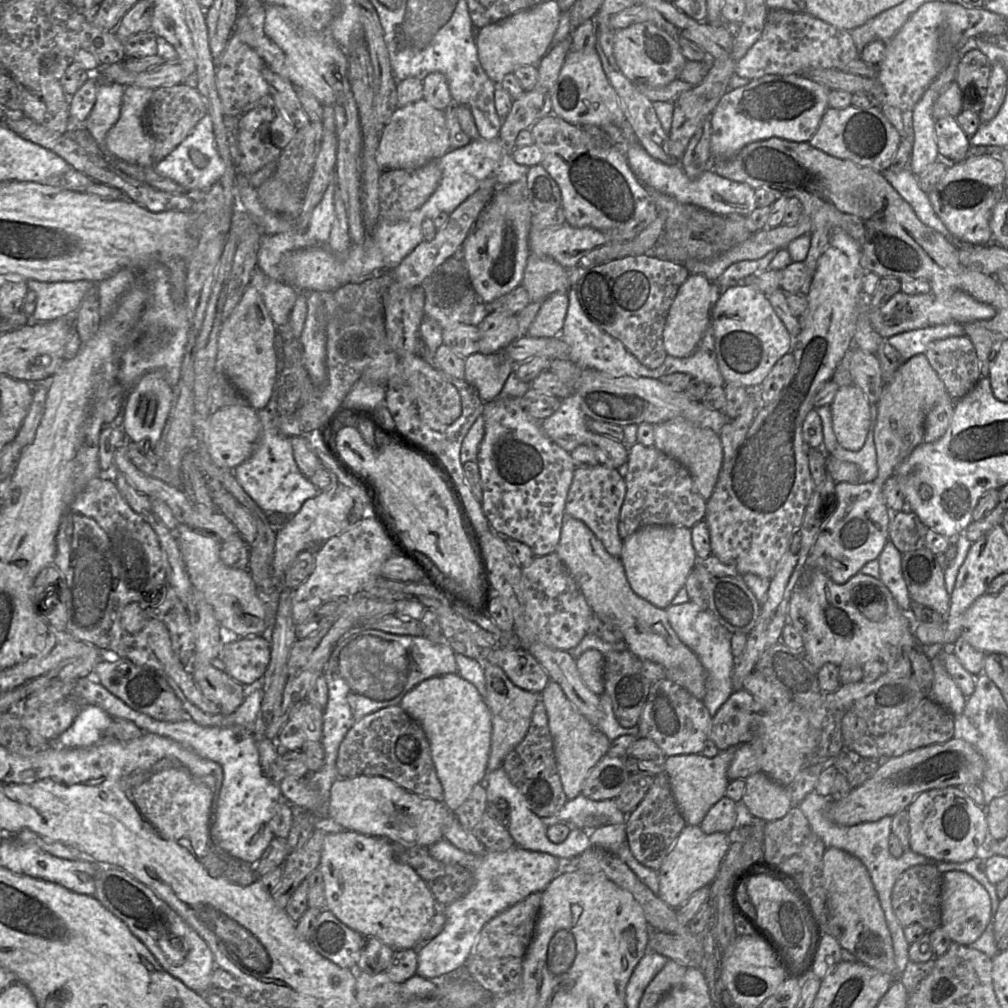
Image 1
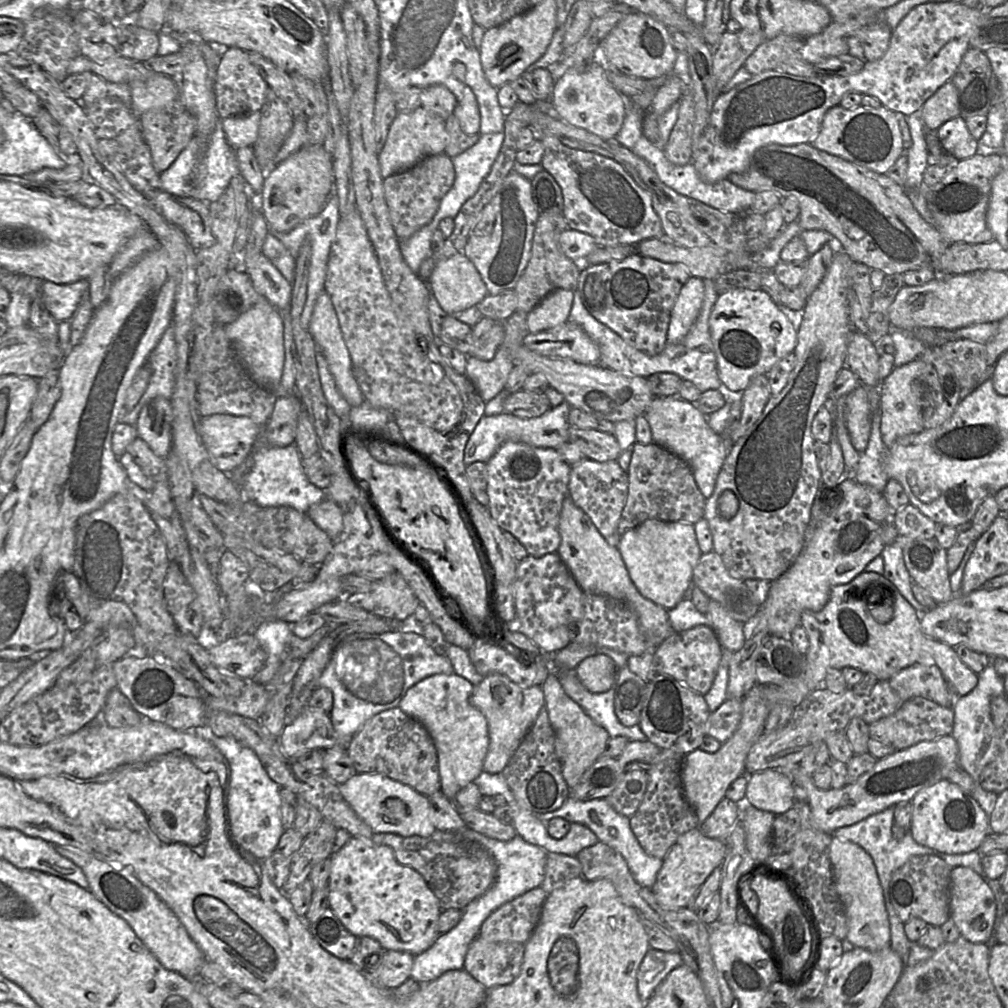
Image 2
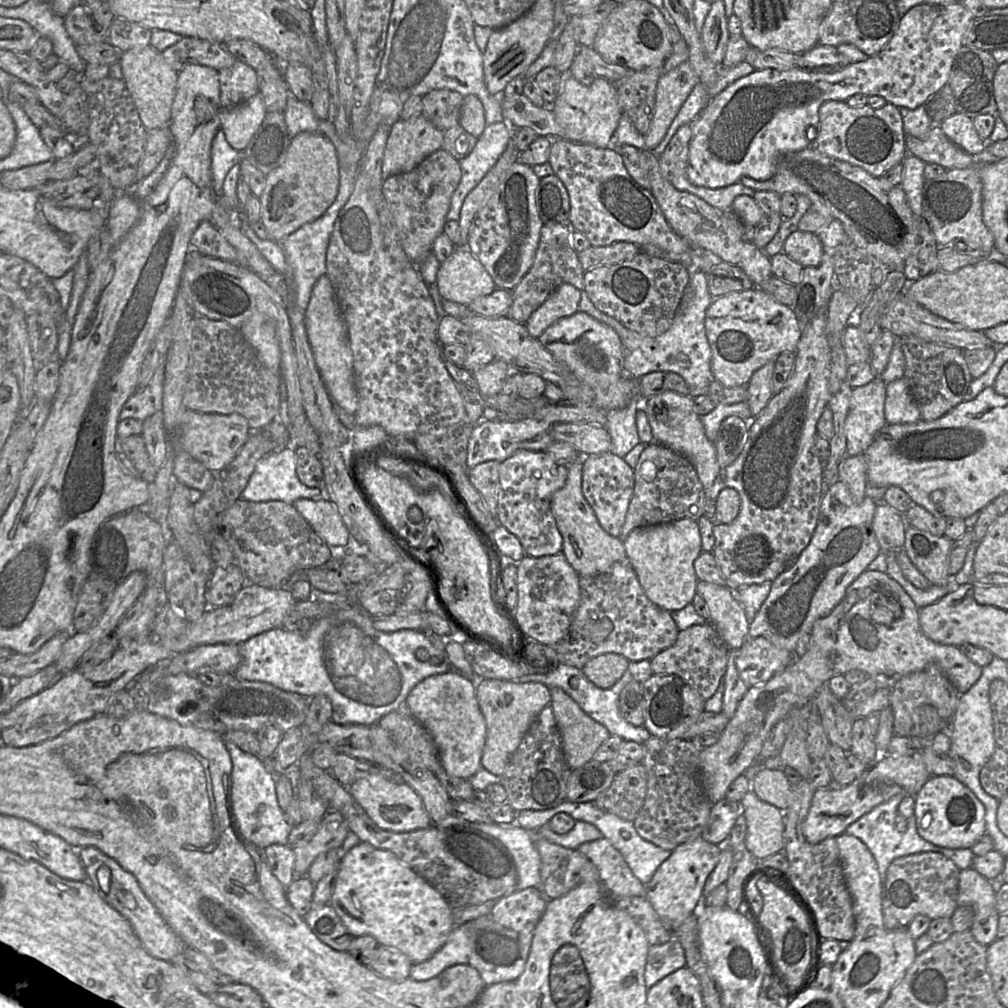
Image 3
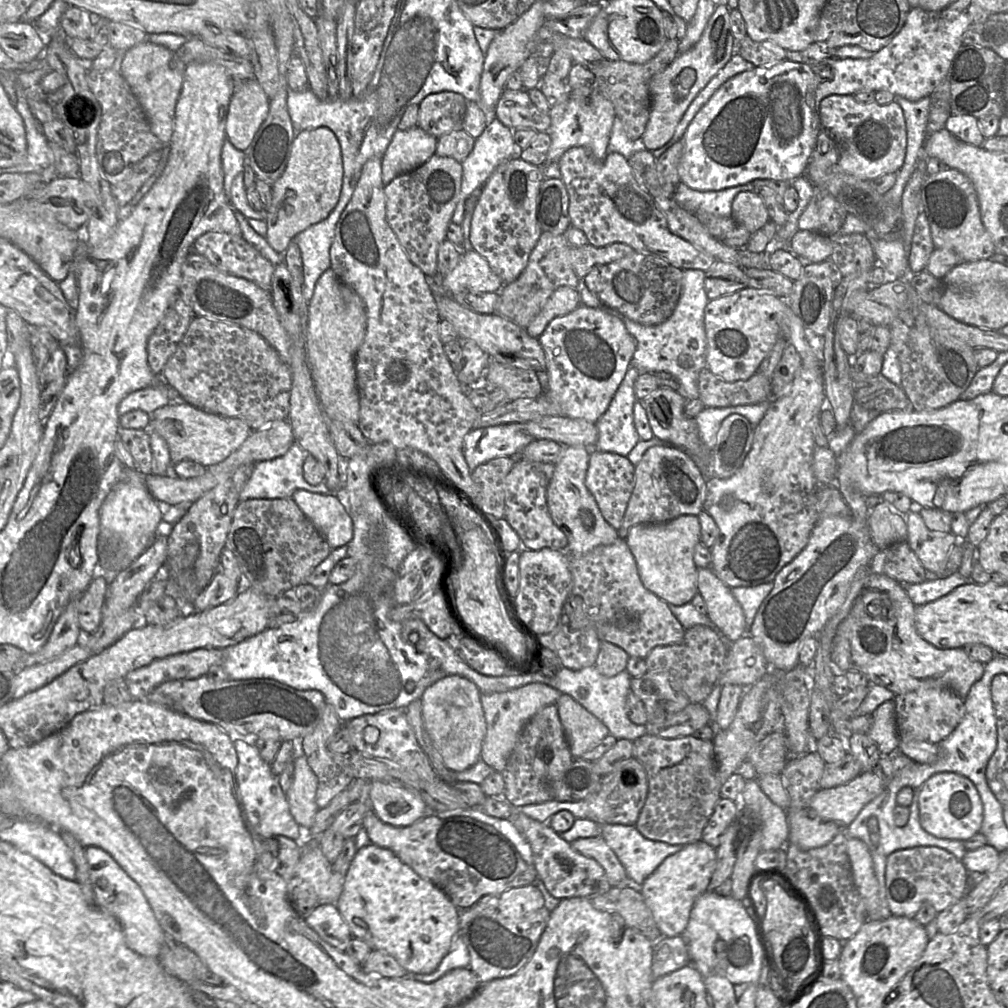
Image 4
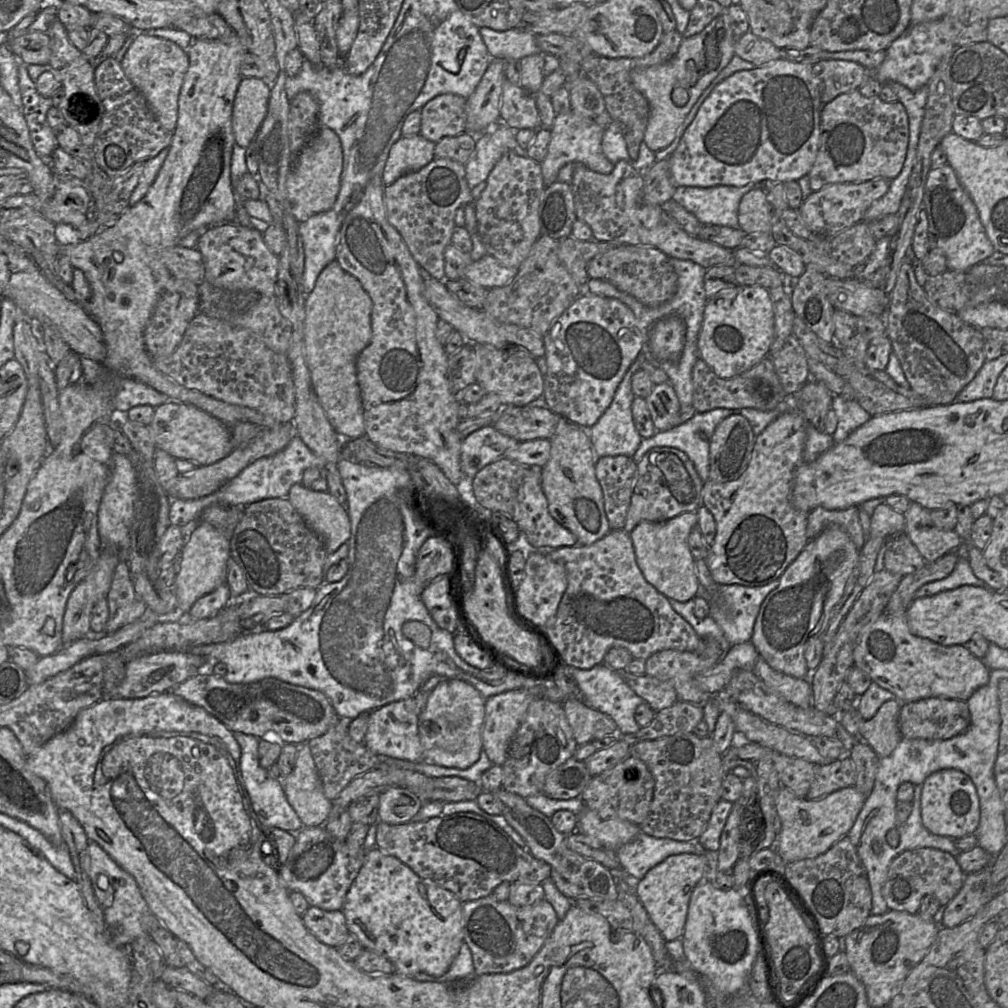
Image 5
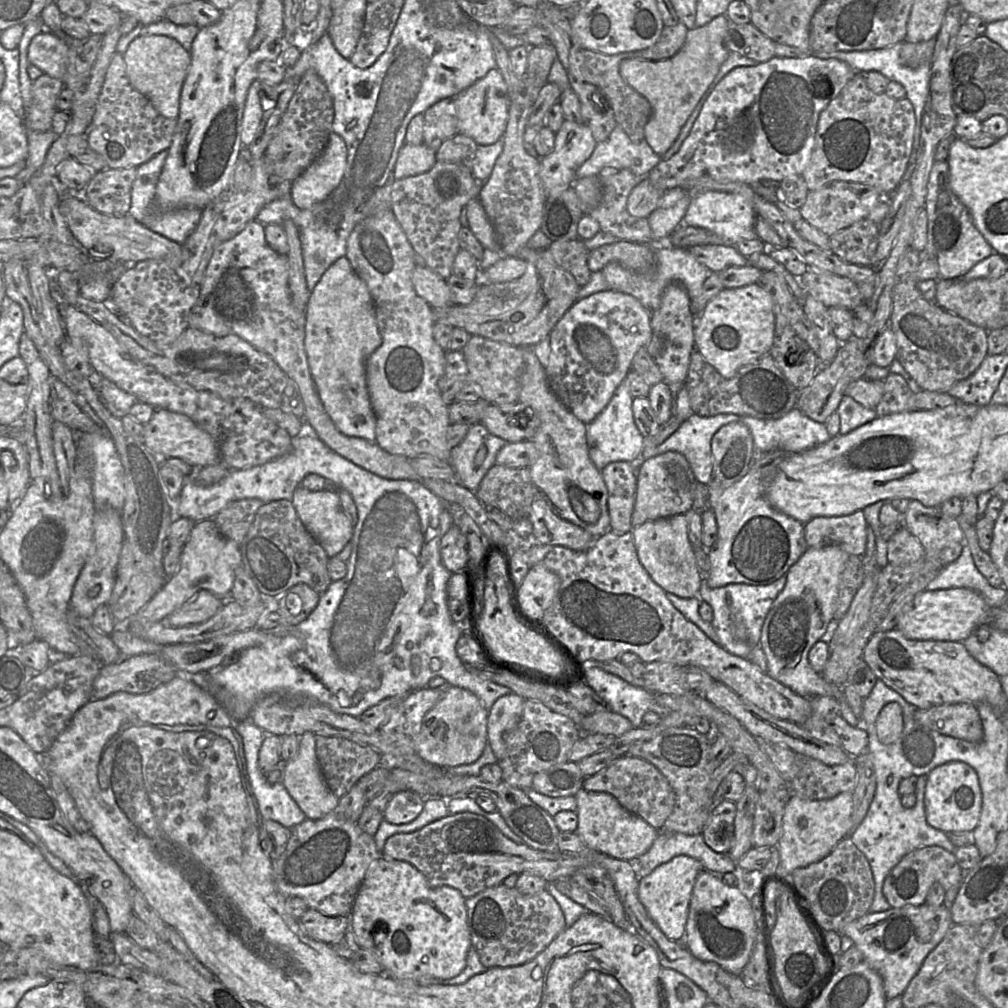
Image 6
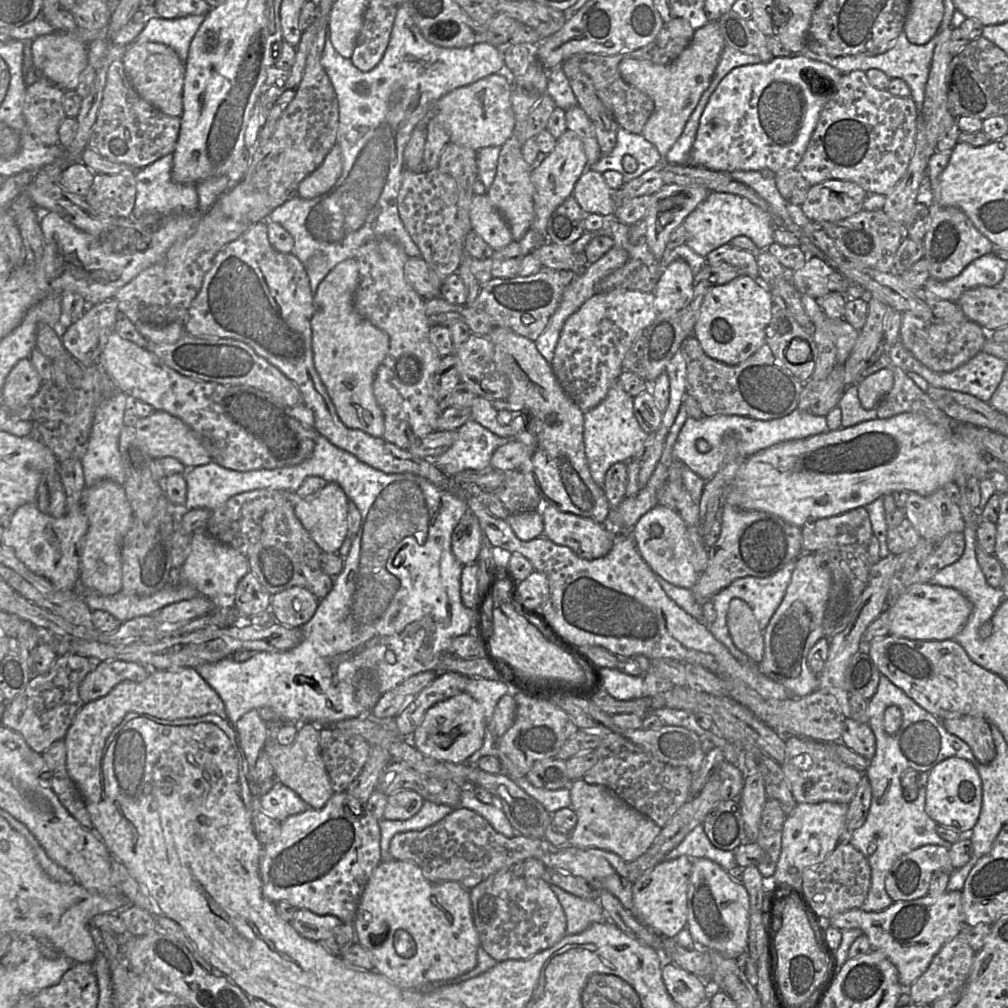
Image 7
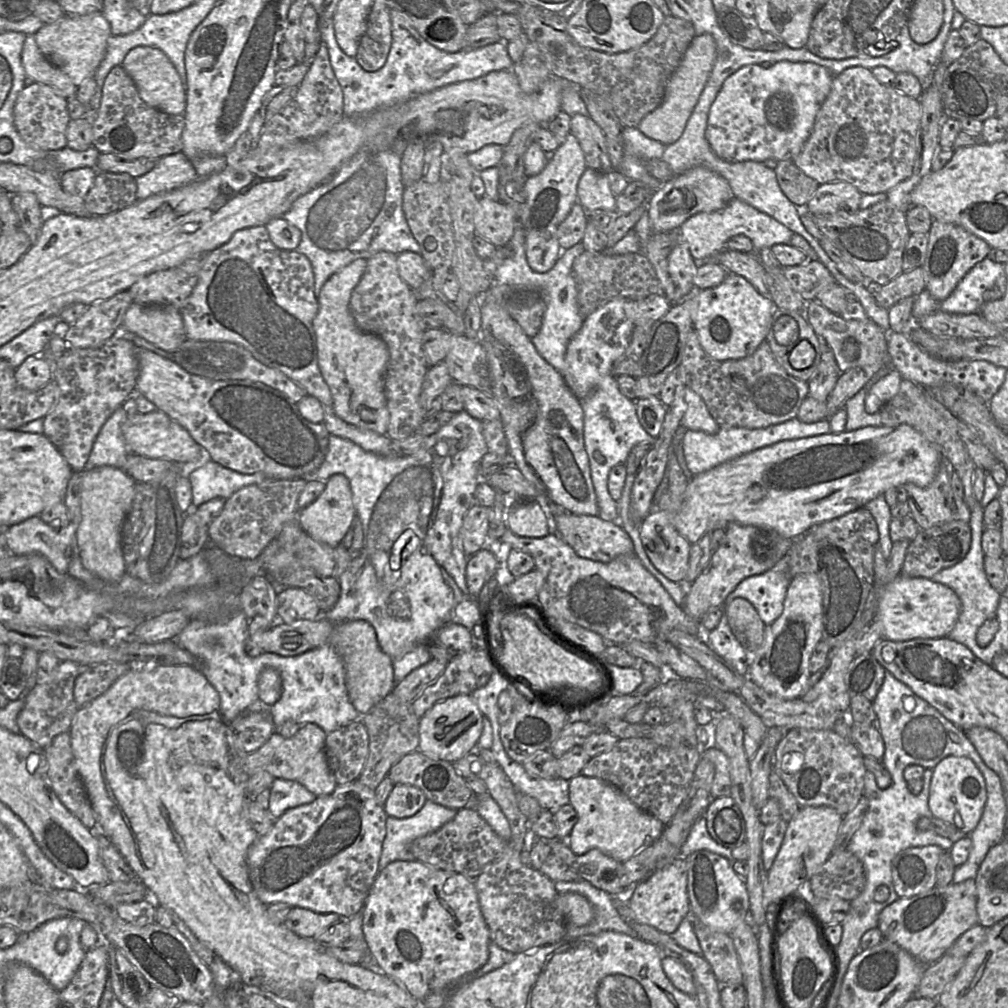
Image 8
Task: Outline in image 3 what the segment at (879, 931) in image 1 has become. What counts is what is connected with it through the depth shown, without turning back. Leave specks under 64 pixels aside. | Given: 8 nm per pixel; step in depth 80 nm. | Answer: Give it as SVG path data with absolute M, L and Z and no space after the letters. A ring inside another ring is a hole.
M845 832L836 837L847 888L852 898L855 936L864 936L871 927L885 928L882 909L881 880L876 861L868 847L857 837Z

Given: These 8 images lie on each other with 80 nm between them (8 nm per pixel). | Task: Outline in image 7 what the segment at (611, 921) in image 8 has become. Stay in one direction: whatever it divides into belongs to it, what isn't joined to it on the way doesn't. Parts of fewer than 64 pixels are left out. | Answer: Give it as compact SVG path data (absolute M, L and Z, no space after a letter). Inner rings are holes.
M550 885L566 916L566 933L578 934L594 923L609 921L599 897L583 899L555 885Z

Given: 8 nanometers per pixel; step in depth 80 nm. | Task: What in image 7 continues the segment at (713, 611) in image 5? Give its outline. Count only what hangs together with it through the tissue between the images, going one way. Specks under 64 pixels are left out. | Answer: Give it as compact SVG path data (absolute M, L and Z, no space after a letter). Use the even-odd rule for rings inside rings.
M792 560L778 572L769 577L760 578L755 576L747 576L744 578L739 578L711 598L710 601L713 603L716 611L716 619L711 624L706 624L708 626L708 630L714 636L714 638L723 644L739 662L753 663L746 654L736 647L730 635L727 625L727 613L730 601L735 598L744 600L751 607L758 621L759 628L764 631L785 596L786 590L791 581L795 564L795 560Z

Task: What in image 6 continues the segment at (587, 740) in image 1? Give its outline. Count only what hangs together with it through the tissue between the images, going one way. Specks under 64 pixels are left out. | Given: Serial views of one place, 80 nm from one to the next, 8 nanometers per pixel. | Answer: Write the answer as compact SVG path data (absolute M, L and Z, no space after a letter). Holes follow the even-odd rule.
M610 710L584 715L579 729L582 734L605 734L615 737L633 728L630 720Z

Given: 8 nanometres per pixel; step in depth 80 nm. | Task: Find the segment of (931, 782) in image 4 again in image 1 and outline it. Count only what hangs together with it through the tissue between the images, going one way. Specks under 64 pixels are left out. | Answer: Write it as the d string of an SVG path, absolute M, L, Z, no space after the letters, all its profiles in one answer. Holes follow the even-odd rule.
M956 786L926 790L908 805L909 848L935 861L964 862L982 852L989 840L986 810Z

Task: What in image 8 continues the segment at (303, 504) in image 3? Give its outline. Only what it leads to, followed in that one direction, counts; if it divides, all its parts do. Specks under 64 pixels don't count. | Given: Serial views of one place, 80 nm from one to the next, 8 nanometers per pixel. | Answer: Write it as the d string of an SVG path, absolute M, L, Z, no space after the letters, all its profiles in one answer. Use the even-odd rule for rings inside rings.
M334 474L325 482L325 489L320 496L310 505L299 510L298 520L310 537L334 548L342 544L342 539L352 526L356 509L350 483L345 475Z

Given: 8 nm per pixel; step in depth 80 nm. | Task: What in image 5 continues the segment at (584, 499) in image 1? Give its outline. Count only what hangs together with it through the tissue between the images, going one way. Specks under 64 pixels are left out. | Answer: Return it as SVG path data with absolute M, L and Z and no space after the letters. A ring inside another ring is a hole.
M625 455L599 457L595 475L601 486L611 530L623 530L636 480L637 464Z

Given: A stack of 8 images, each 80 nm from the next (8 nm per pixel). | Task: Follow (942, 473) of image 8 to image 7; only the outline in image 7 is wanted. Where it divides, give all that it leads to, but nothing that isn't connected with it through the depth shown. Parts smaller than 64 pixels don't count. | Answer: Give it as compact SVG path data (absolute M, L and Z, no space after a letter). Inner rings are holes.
M945 488L928 496L909 492L905 518L924 539L940 539L949 533L963 532L966 526L960 507L951 501Z

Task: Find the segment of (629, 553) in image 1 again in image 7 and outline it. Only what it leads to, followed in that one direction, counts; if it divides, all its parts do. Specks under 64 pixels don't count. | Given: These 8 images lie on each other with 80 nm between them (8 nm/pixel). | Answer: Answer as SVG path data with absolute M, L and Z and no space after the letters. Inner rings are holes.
M661 504L654 506L639 518L631 535L639 554L655 574L675 586L693 589L700 574L693 565L688 527L676 511Z

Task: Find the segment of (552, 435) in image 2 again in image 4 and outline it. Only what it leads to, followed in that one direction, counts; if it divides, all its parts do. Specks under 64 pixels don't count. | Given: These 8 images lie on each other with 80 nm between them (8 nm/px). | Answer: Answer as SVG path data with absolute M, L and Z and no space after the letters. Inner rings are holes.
M508 423L479 428L489 432L483 434L481 444L466 452L470 473L480 464L498 457L517 457L534 438L526 431L524 423Z

